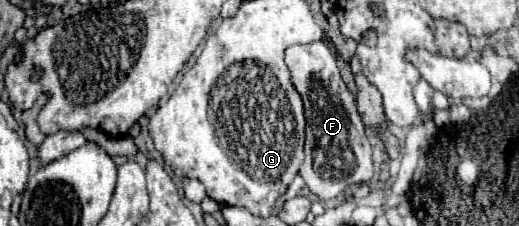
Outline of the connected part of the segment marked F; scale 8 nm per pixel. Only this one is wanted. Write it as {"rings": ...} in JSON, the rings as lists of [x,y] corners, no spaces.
{"rings":[[[325,42],[287,48],[285,64],[291,70],[291,80],[305,104],[307,138],[301,176],[317,198],[337,198],[349,184],[367,182],[373,176],[371,144],[365,138],[363,122],[355,108],[355,96],[347,90],[337,68],[337,58]]]}

